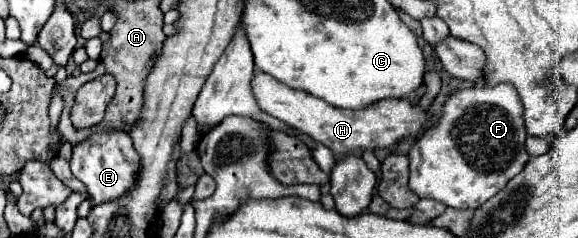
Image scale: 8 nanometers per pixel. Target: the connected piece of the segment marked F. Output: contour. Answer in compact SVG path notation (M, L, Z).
M513 85L461 89L447 99L437 125L413 143L409 187L419 197L435 199L445 207L477 209L523 171L529 161L525 137L523 109Z

